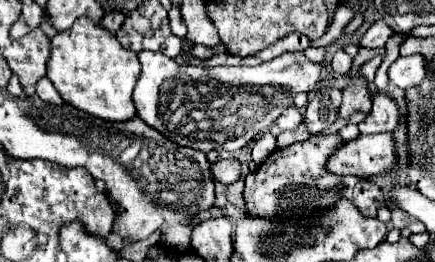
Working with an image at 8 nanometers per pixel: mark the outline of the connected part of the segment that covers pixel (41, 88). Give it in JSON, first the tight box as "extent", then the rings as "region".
{"extent":[36,76,62,104],"region":[[[46,76],[36,82],[36,94],[48,104],[62,104],[62,98],[58,96],[58,90],[54,88],[54,84]]]}

